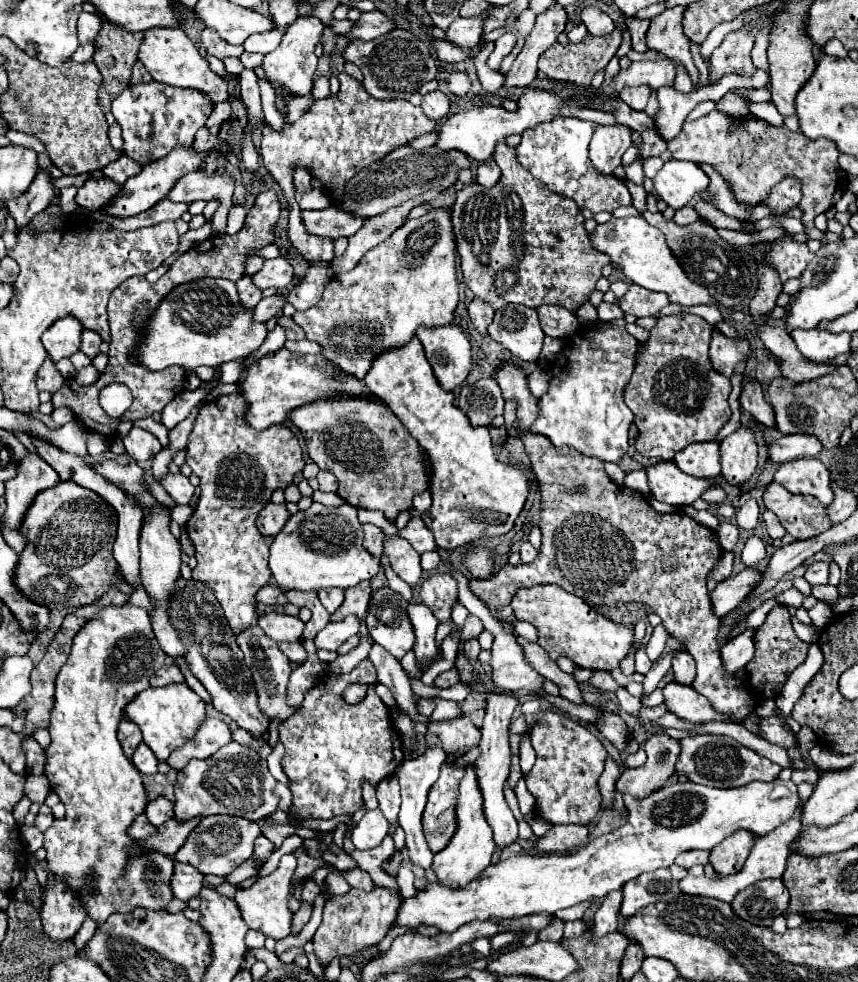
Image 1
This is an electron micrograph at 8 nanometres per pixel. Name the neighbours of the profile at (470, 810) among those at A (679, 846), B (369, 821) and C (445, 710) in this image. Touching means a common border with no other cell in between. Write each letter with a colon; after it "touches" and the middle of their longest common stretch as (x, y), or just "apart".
A: touches (466, 884)
B: apart
C: apart

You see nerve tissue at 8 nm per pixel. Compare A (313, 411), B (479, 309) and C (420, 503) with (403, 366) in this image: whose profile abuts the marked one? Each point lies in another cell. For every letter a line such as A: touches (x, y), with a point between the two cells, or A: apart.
A: touches (403, 425)
B: apart
C: touches (431, 501)

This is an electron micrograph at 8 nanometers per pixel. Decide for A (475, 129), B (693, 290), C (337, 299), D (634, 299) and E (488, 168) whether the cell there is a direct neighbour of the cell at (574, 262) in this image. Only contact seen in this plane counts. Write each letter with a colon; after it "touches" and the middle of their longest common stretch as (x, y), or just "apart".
A: touches (495, 146)
B: touches (598, 250)
C: touches (455, 241)
D: apart
E: touches (496, 182)

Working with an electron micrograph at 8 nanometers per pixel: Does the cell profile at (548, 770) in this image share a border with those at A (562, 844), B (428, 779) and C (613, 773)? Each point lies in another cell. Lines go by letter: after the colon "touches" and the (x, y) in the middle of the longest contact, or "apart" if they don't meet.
A: touches (570, 823)
B: apart
C: touches (598, 784)

